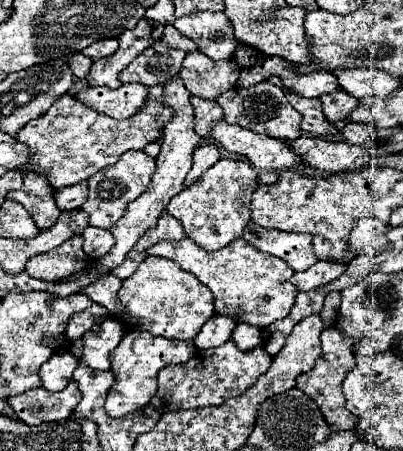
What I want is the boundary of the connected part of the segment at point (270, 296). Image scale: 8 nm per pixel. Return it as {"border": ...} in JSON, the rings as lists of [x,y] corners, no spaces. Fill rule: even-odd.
{"border":[[[189,237],[181,241],[163,241],[149,247],[147,255],[159,255],[177,261],[185,271],[193,273],[203,285],[213,291],[215,297],[215,311],[219,315],[227,315],[237,323],[247,323],[265,329],[267,325],[283,319],[289,315],[297,287],[289,281],[293,269],[277,259],[275,255],[257,251],[257,247],[249,245],[245,239],[235,239],[219,251],[205,251],[197,247]]]}

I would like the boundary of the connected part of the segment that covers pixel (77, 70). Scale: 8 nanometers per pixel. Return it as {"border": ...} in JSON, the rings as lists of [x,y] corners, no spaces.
{"border":[[[75,53],[75,55],[71,55],[69,65],[71,65],[71,69],[73,69],[73,75],[75,75],[75,77],[85,79],[85,77],[89,75],[89,69],[91,69],[93,61],[91,61],[89,57],[85,57],[83,53]]]}

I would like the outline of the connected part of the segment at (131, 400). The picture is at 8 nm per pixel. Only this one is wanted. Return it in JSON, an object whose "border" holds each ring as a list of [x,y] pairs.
{"border":[[[129,331],[123,335],[121,343],[111,351],[111,371],[115,375],[115,385],[107,393],[105,401],[105,411],[109,417],[125,417],[141,407],[145,407],[151,399],[151,395],[157,391],[157,373],[165,365],[177,365],[185,363],[193,357],[195,353],[195,343],[193,341],[169,341],[165,337],[155,337],[151,333],[139,333],[139,331]]]}

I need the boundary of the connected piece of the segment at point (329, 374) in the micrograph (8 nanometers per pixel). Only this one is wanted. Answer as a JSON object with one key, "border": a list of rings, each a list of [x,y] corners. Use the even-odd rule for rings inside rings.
{"border":[[[325,329],[321,333],[321,345],[323,345],[321,357],[317,359],[317,363],[311,371],[297,377],[297,387],[303,393],[307,393],[319,405],[327,423],[337,425],[337,429],[353,429],[355,423],[357,423],[357,417],[345,409],[345,395],[343,395],[343,389],[341,389],[345,373],[355,365],[351,341],[345,339],[337,329]]]}

